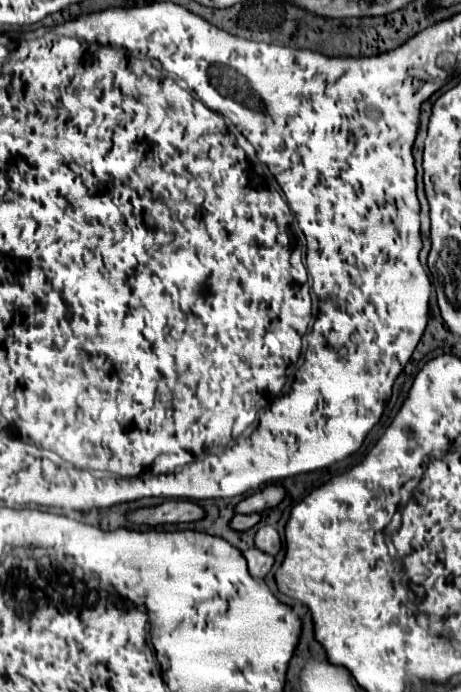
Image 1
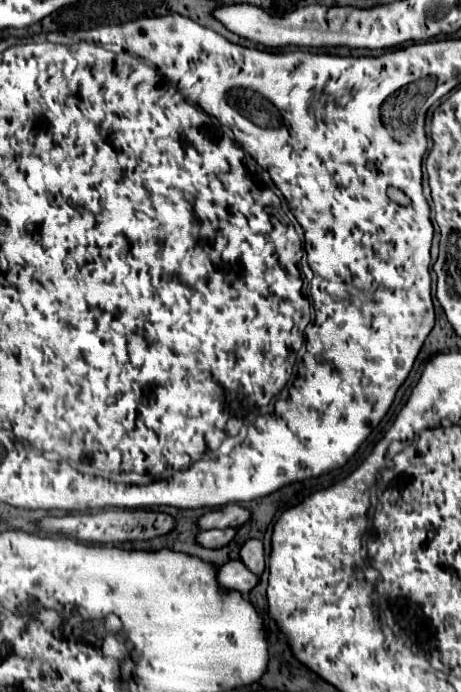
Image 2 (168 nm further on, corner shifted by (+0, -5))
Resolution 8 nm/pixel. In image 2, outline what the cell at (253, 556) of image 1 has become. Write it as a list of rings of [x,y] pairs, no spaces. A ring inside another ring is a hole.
[[[238,559],[224,563],[218,569],[216,579],[220,581],[220,589],[224,589],[224,591],[240,591],[242,595],[246,595],[258,583],[258,577],[254,573],[250,573]]]

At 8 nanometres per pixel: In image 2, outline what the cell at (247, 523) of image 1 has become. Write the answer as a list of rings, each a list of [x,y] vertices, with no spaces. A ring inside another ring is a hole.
[[[212,529],[212,531],[200,531],[198,533],[198,545],[206,547],[206,549],[218,549],[218,547],[224,547],[232,541],[236,529]]]

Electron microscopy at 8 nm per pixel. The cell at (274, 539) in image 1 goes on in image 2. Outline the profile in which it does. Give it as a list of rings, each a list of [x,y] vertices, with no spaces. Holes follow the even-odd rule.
[[[250,539],[242,545],[240,549],[240,561],[244,563],[244,567],[248,567],[248,571],[252,571],[254,575],[262,575],[264,571],[264,545],[258,539]]]

